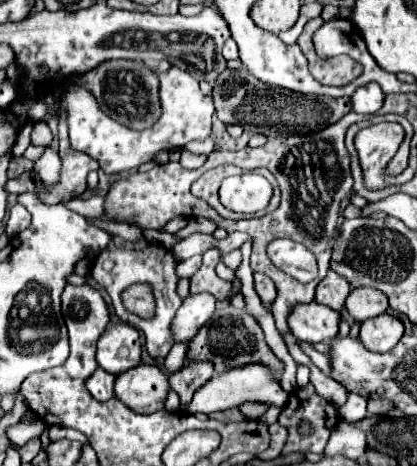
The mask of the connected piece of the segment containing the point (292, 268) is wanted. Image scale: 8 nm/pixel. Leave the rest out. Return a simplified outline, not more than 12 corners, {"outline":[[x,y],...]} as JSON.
{"outline":[[289,238],[269,242],[267,256],[302,283],[318,276],[312,252]]}

